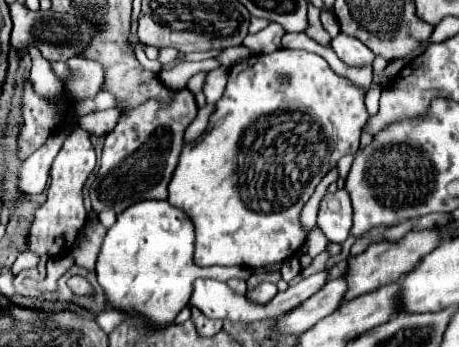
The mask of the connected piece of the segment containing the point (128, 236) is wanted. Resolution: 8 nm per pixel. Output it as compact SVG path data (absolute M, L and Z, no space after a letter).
M137 202L117 216L117 222L107 230L97 256L97 282L105 290L105 300L111 308L147 322L161 330L173 324L175 316L187 306L195 278L247 281L251 269L243 266L201 268L193 262L193 224L181 210L169 202Z

